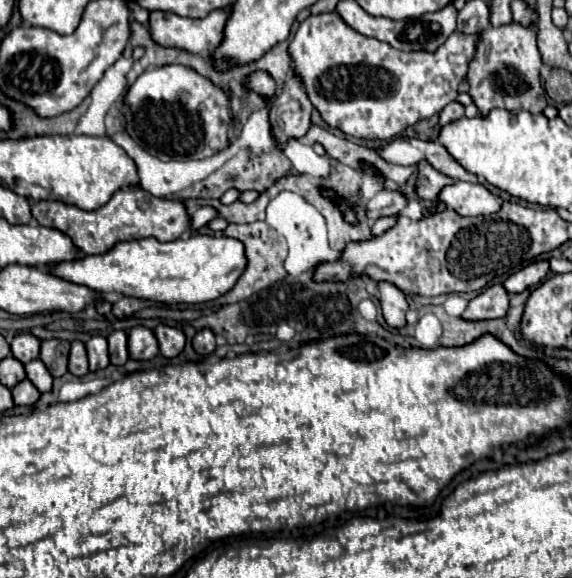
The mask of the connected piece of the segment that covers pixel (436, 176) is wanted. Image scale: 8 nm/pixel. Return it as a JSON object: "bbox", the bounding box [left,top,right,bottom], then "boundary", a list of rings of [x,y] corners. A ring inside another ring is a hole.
{"bbox":[416,161,452,199],"boundary":[[[420,161],[418,165],[418,179],[416,179],[416,195],[418,199],[432,199],[440,193],[440,189],[444,185],[450,185],[452,179],[442,175],[440,171],[432,169],[432,165],[428,165],[428,161]]]}

